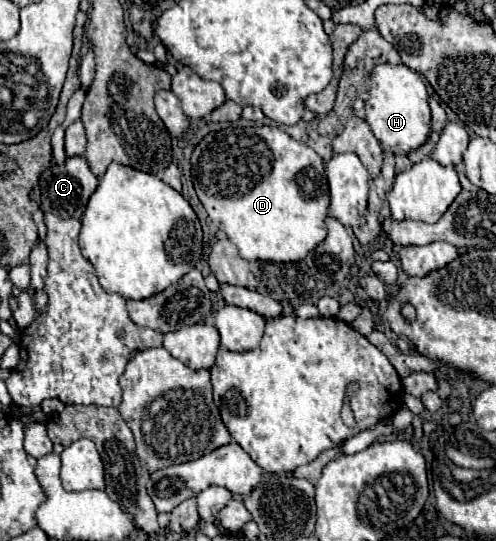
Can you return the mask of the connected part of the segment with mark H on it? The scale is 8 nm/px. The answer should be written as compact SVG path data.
M378 63L370 73L370 91L366 101L366 123L370 125L376 139L384 149L398 151L406 155L408 151L420 147L430 133L430 107L428 91L422 77L406 65Z

